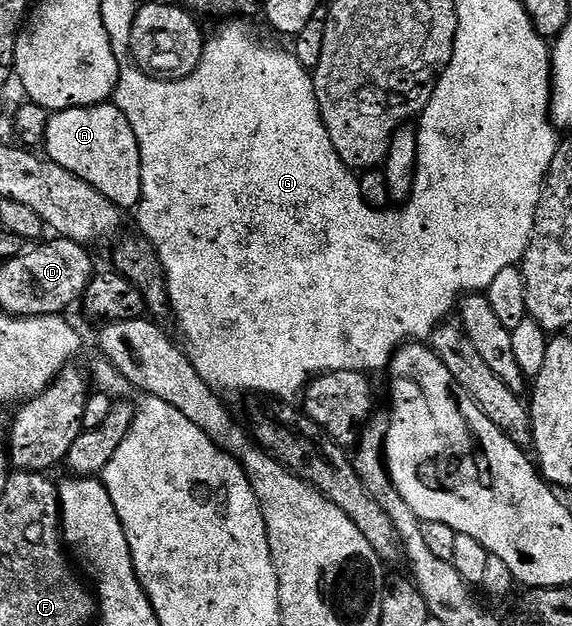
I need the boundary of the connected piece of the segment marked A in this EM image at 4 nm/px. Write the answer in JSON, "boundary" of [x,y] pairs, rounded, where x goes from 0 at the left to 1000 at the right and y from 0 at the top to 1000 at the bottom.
{"boundary":[[[198,163],[93,179],[84,193],[77,241],[87,259],[119,270],[119,276],[166,299],[208,334],[240,332],[248,313],[245,238],[231,200],[224,200],[217,181],[210,181]]]}

